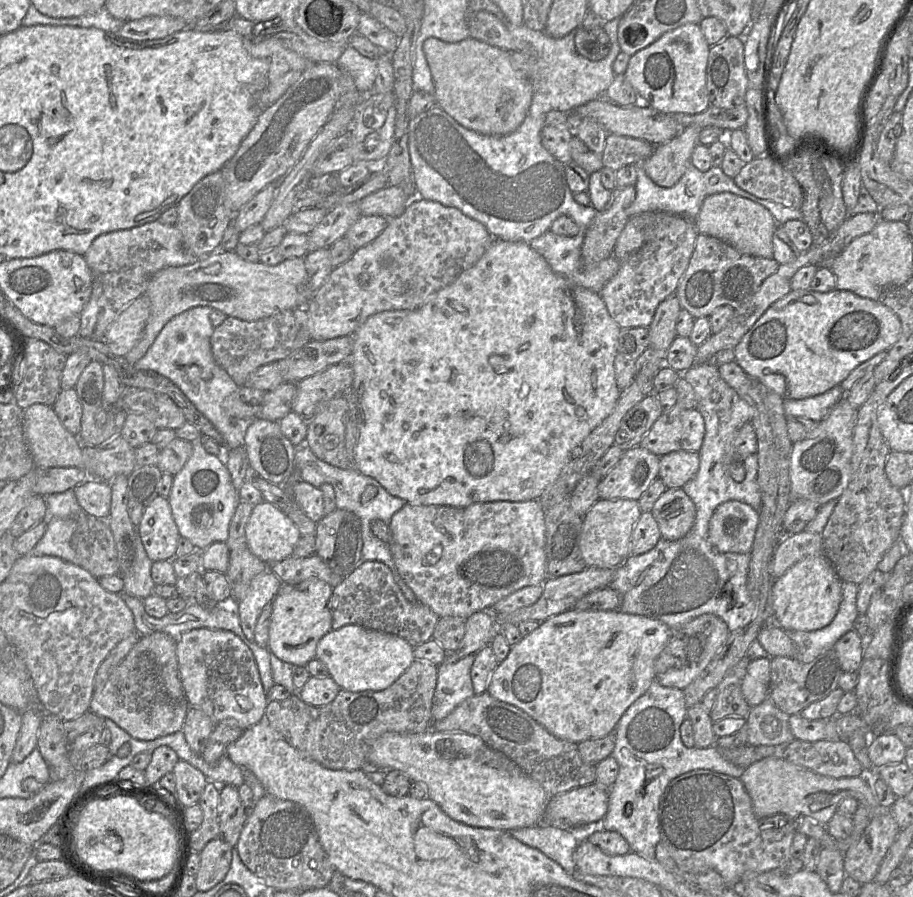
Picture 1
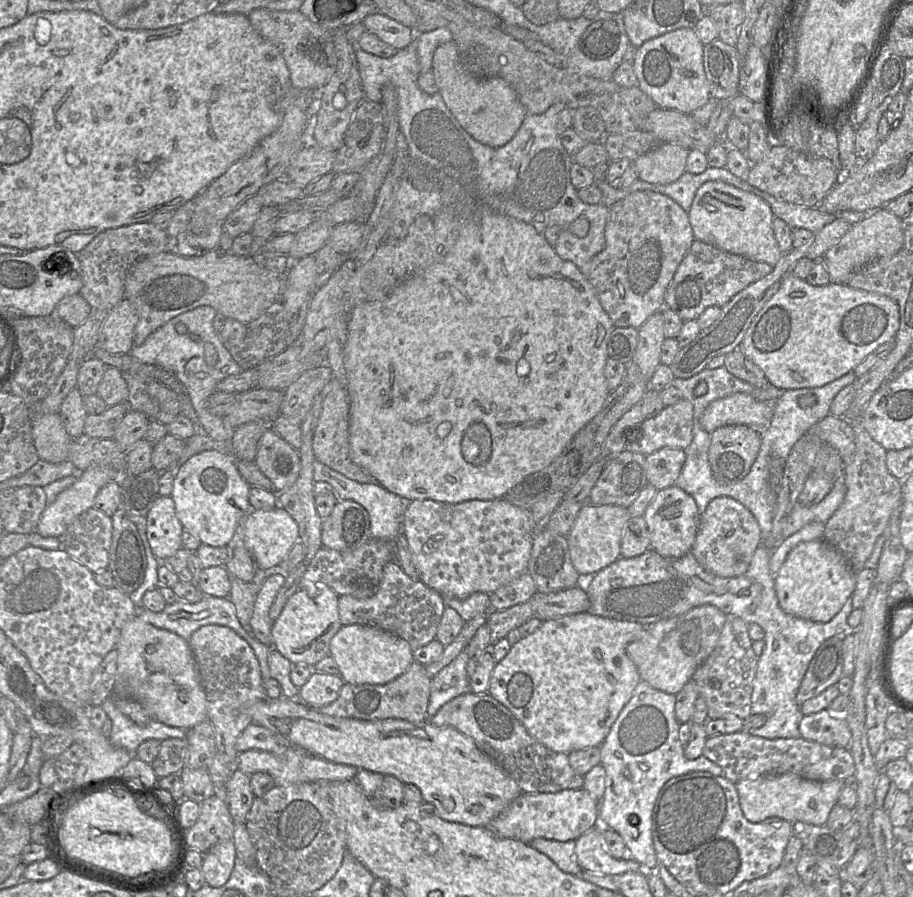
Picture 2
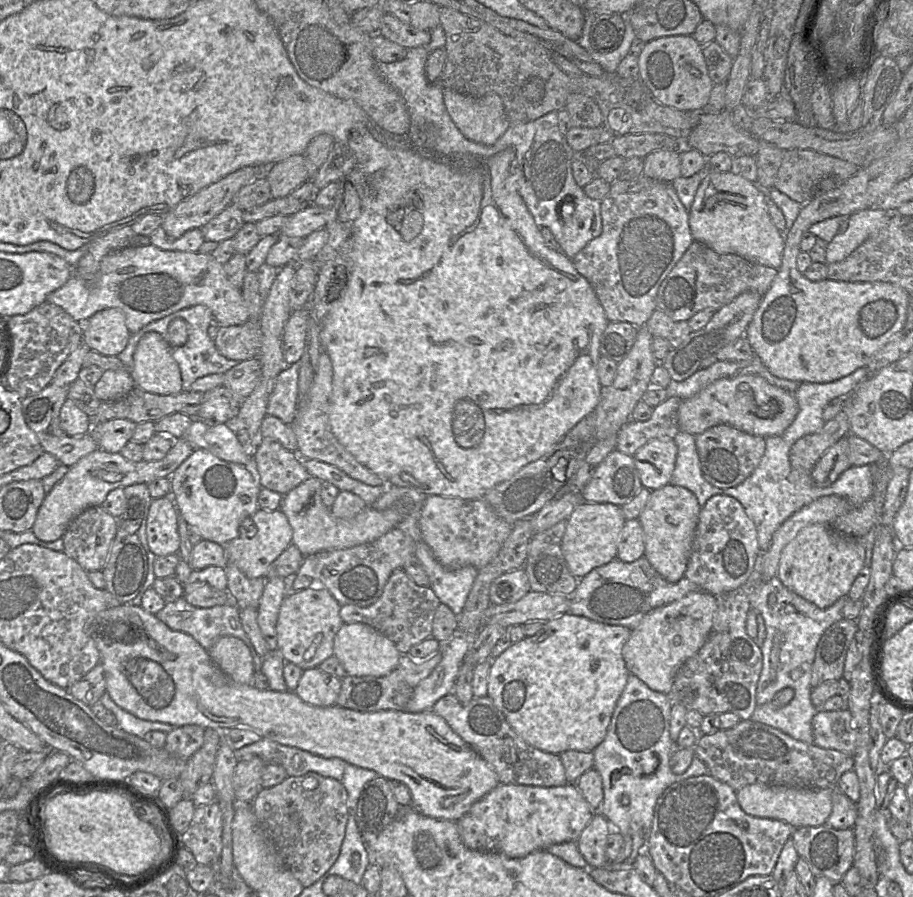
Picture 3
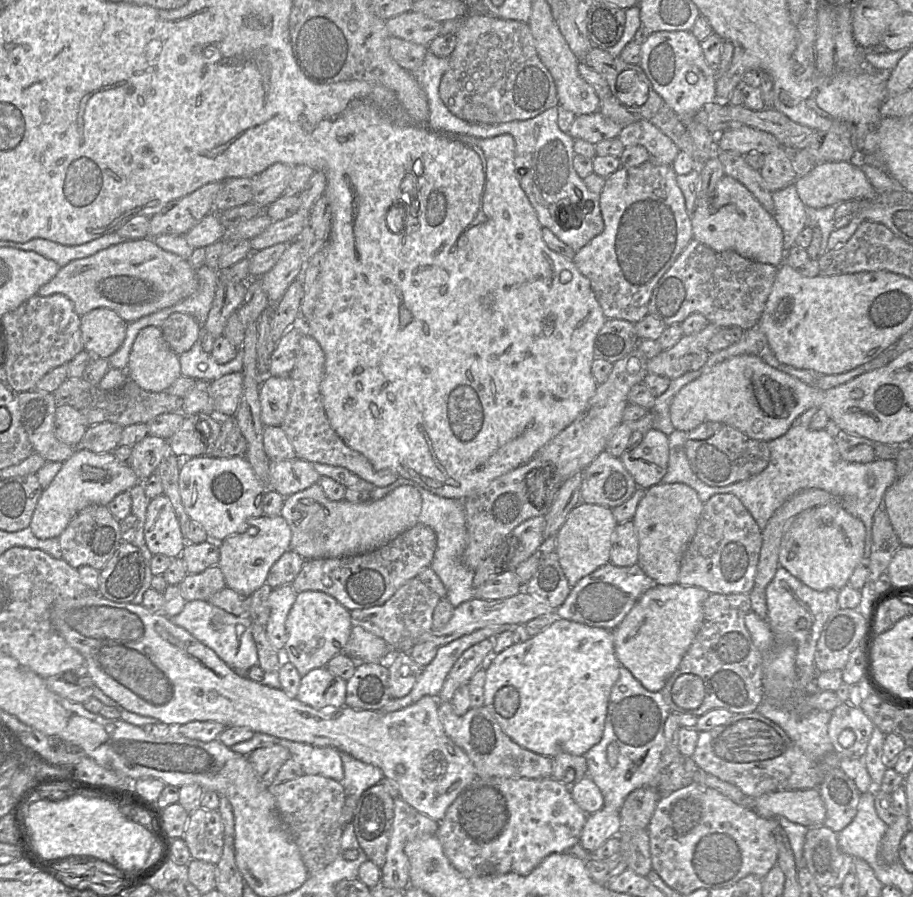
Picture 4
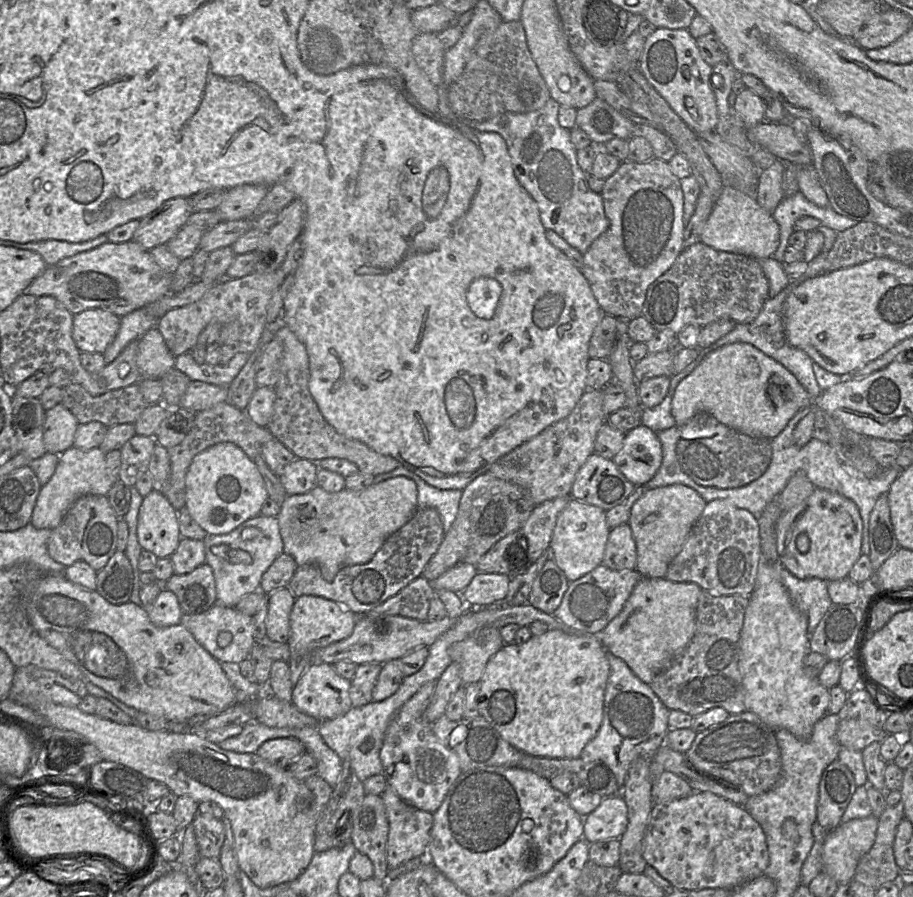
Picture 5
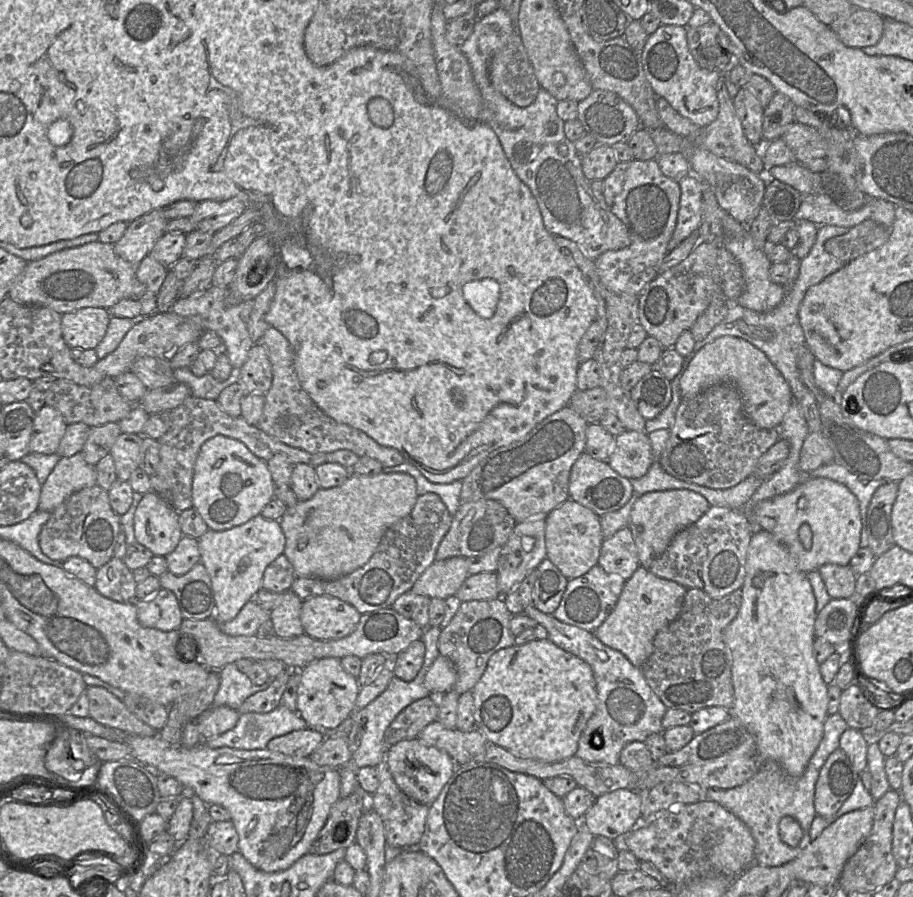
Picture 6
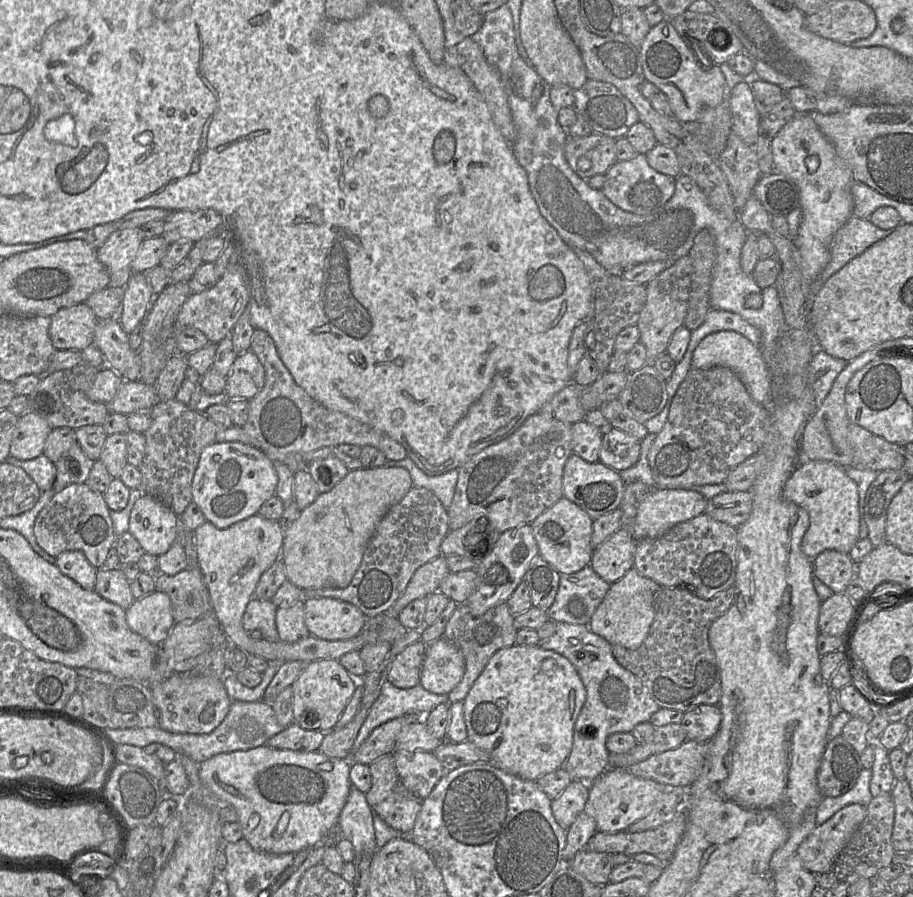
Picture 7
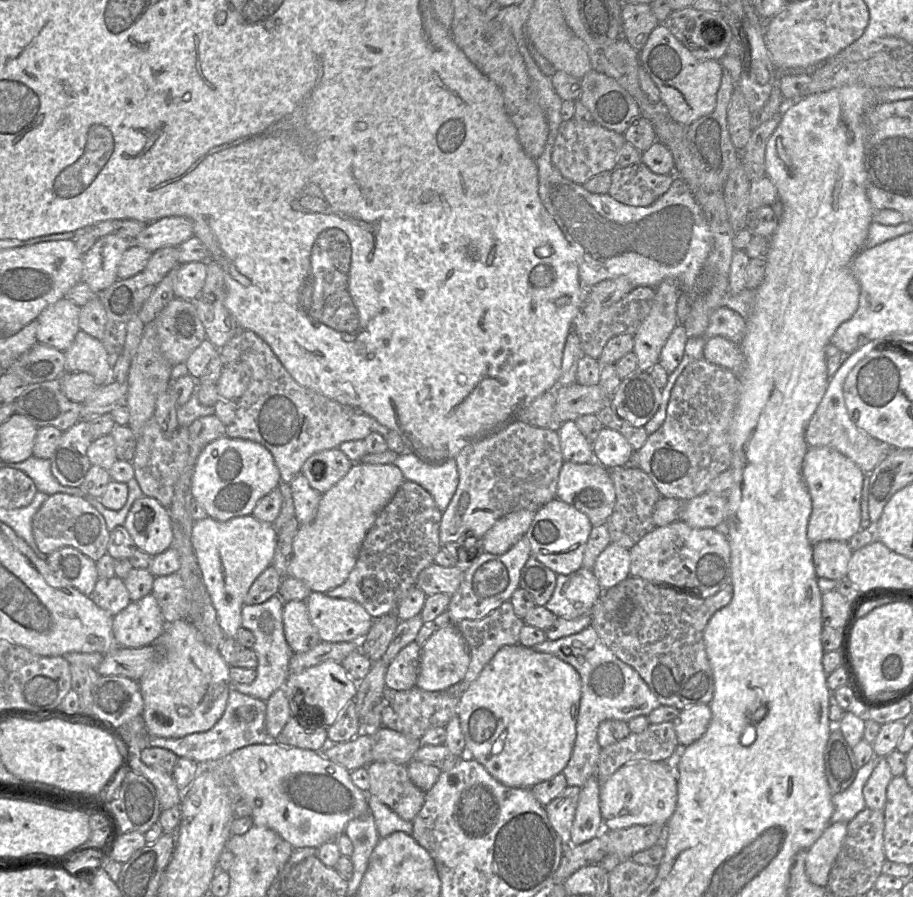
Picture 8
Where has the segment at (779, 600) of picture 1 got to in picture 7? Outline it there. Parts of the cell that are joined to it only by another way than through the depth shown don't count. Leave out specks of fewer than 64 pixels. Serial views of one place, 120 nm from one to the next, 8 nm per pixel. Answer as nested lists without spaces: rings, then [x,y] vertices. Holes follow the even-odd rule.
[[[806,460],[787,480],[783,494],[809,514],[810,525],[801,542],[802,552],[807,558],[813,559],[825,550],[848,554],[860,539],[858,487],[843,467],[828,461]],[[748,491],[726,492],[707,500],[705,512],[713,519],[737,528],[752,511],[752,498]]]

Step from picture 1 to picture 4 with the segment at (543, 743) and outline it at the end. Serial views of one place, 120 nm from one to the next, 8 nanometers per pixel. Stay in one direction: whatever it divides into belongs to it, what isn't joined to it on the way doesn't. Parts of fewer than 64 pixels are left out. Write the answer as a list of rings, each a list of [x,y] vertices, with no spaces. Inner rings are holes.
[[[439,702],[438,708],[446,735],[466,752],[478,776],[530,779],[552,776],[553,759],[525,749],[513,741],[485,706],[471,708],[462,716],[454,712],[451,702]]]

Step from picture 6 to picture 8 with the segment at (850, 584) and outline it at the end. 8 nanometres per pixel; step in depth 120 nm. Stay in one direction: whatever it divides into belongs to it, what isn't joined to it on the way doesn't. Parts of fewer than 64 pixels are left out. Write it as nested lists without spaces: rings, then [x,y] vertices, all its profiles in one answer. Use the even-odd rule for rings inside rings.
[[[821,541],[812,546],[817,577],[839,581],[847,576],[852,550],[845,541]]]

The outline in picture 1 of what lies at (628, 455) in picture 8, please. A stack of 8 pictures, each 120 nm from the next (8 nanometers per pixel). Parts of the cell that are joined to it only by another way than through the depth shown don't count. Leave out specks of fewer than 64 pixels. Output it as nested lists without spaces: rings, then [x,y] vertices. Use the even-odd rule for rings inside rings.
[[[674,451],[659,458],[658,478],[669,488],[682,488],[699,469],[699,454],[693,451]]]

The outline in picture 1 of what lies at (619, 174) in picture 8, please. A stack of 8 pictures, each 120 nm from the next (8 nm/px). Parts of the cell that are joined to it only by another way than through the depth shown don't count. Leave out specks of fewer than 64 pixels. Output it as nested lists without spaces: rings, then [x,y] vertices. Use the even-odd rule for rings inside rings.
[[[655,212],[647,239],[638,250],[621,261],[618,272],[598,293],[609,315],[620,328],[648,327],[657,305],[675,294],[698,234],[693,220],[668,212]]]

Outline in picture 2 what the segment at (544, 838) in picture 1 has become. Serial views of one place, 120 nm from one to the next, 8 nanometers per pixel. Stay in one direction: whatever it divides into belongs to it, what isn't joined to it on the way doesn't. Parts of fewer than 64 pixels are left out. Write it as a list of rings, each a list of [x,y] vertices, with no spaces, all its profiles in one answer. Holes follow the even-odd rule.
[[[537,838],[530,842],[531,847],[549,857],[563,872],[581,876],[582,869],[576,855],[576,841],[561,842]]]

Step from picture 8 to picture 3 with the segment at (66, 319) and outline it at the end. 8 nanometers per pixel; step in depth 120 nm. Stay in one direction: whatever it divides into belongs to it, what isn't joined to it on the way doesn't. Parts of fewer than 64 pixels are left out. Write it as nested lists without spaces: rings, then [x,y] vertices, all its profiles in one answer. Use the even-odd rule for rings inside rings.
[[[119,308],[101,310],[83,325],[85,345],[104,356],[119,355],[126,348],[131,335],[125,314]]]

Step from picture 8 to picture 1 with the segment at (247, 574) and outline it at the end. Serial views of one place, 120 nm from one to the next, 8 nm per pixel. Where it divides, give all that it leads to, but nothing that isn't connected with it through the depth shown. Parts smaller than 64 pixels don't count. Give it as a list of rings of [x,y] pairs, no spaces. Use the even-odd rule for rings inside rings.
[[[265,500],[253,507],[245,533],[249,550],[267,565],[292,556],[301,536],[287,514]]]

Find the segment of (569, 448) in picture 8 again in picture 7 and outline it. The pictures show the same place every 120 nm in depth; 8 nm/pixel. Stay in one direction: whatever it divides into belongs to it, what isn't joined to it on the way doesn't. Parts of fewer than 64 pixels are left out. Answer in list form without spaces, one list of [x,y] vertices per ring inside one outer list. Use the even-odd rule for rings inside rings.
[[[580,421],[572,424],[571,430],[572,454],[578,455],[590,463],[598,462],[603,436],[598,429],[585,421]]]

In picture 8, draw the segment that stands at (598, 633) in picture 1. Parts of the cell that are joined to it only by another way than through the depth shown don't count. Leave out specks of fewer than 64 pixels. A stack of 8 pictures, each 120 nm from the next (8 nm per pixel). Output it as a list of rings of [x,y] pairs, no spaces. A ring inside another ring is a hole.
[[[520,644],[504,646],[463,693],[458,717],[466,743],[466,756],[481,763],[500,783],[529,788],[563,772],[576,741],[582,683],[579,673],[558,657]]]

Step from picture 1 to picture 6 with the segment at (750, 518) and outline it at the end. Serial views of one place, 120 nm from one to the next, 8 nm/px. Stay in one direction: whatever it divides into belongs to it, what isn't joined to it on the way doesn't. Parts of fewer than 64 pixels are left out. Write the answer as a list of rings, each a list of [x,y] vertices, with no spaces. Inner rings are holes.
[[[710,506],[695,523],[673,537],[666,550],[651,563],[648,570],[687,589],[698,588],[712,599],[720,599],[743,585],[751,536],[751,524],[741,510]]]

